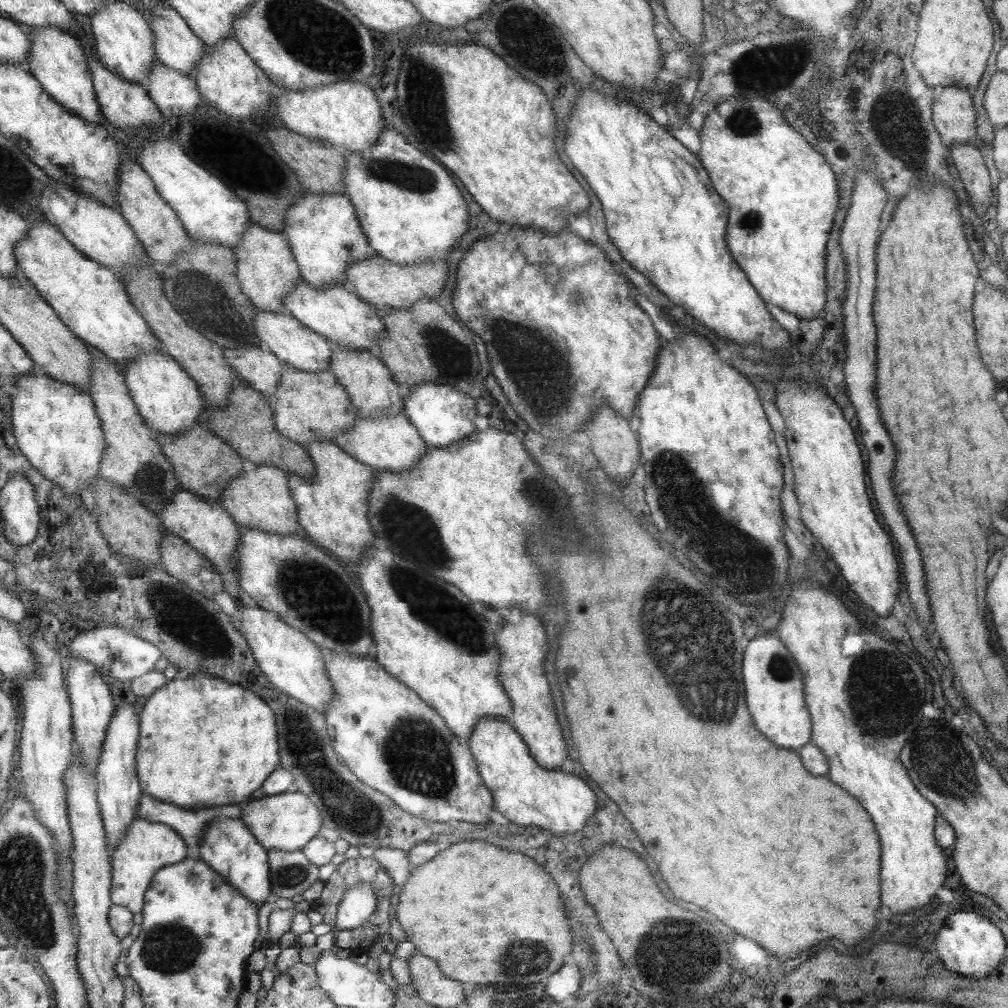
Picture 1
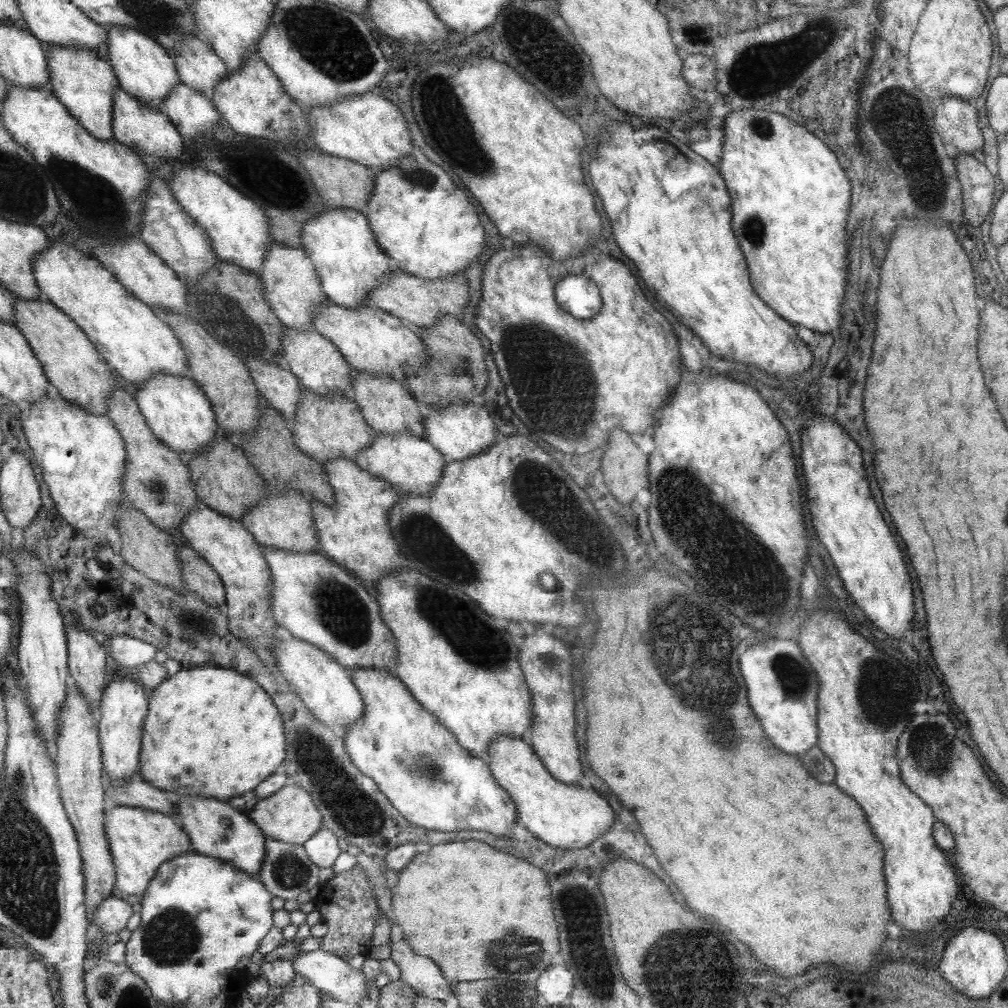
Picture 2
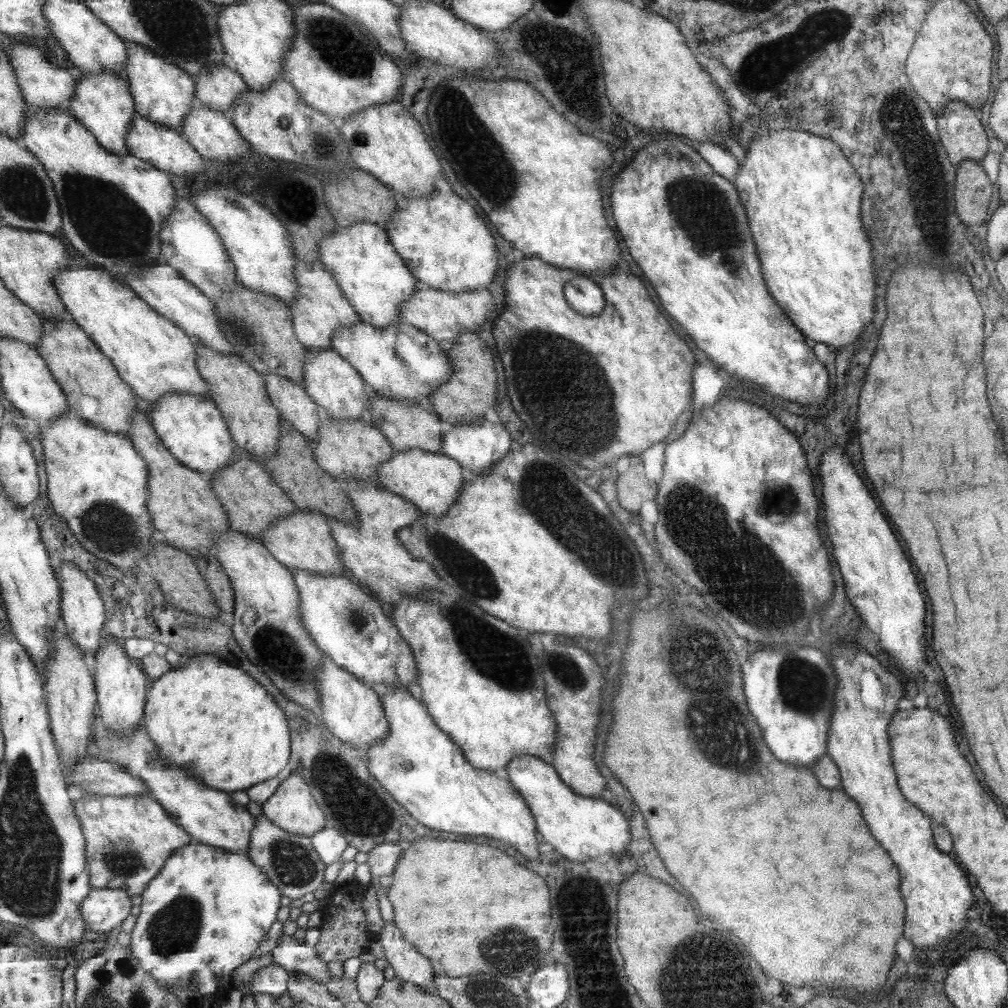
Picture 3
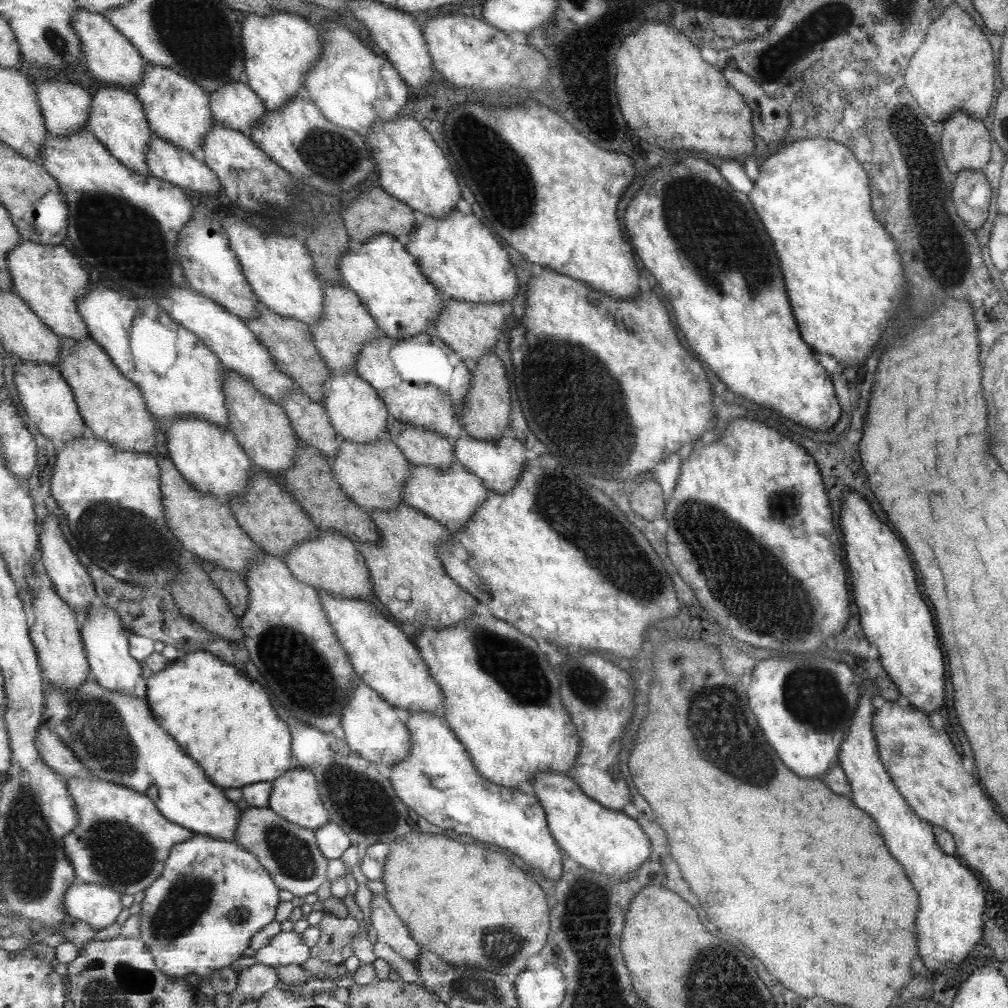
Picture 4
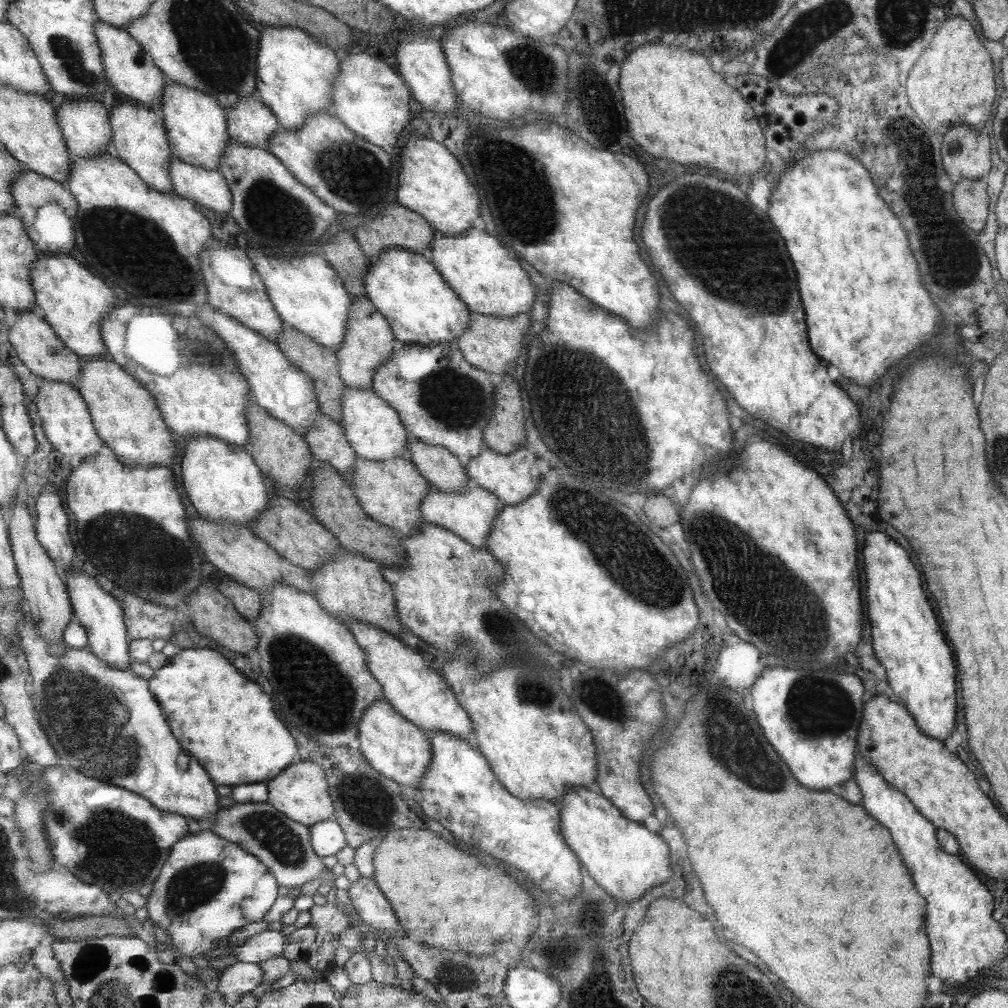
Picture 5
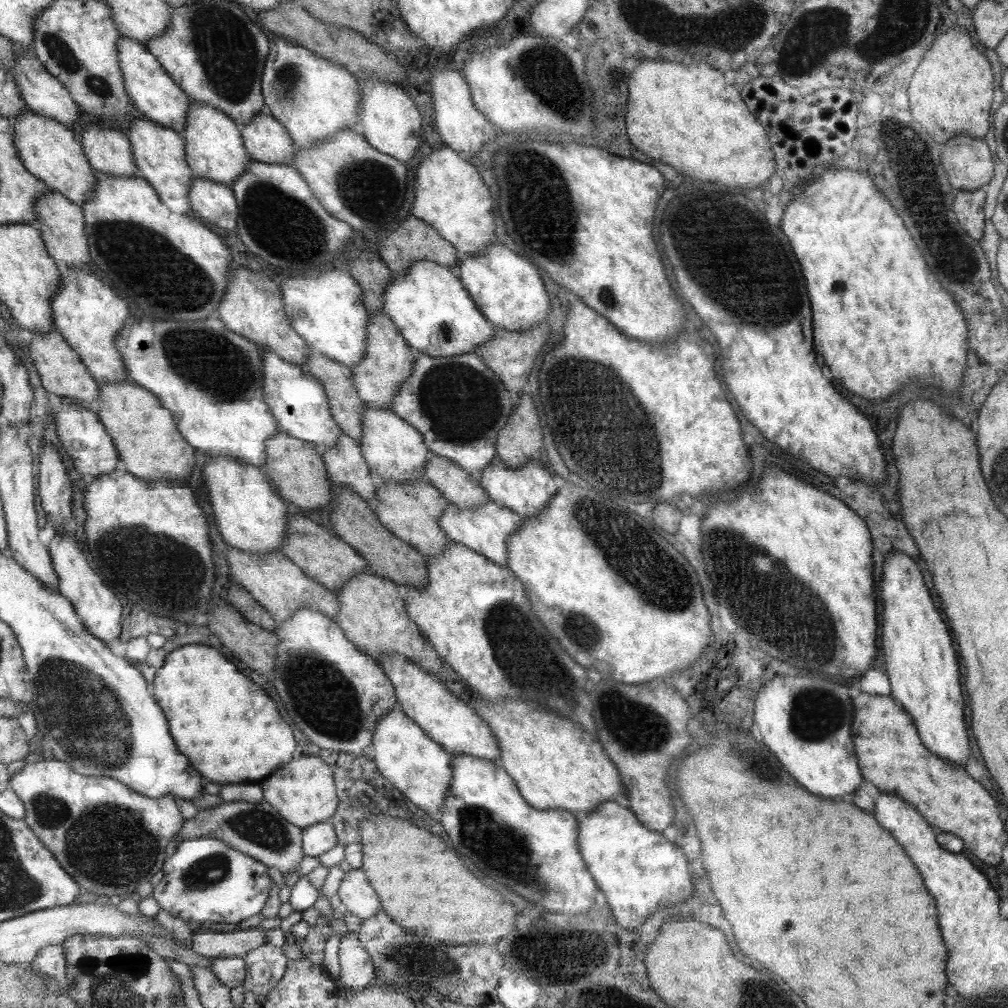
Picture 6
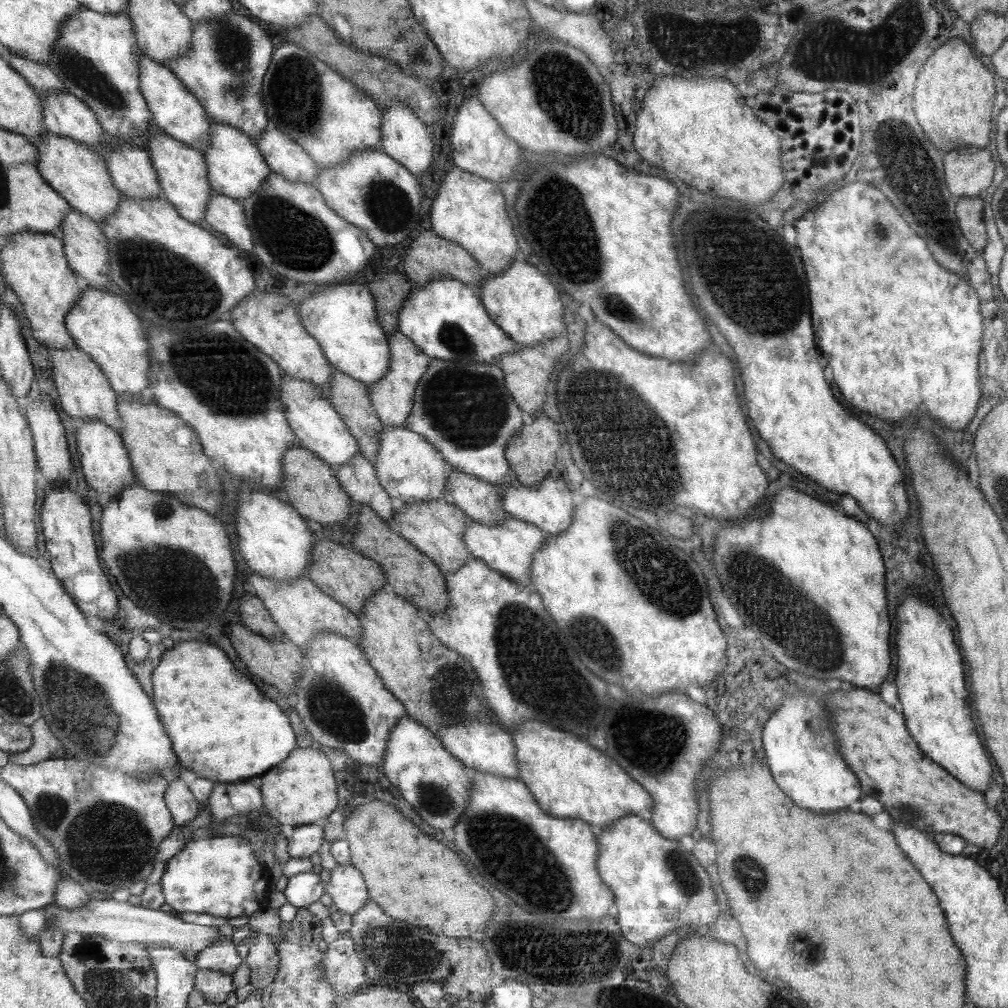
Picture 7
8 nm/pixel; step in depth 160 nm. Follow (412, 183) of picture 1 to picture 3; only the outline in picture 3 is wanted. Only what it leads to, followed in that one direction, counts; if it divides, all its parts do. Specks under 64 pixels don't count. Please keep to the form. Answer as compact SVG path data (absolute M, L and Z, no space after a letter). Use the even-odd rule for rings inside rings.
M453 190L443 194L428 194L419 198L406 198L406 204L392 216L386 229L392 238L397 252L407 261L421 285L429 284L433 288L451 292L473 292L477 288L489 288L497 280L499 270L499 248L493 232L477 216L475 208L459 198Z

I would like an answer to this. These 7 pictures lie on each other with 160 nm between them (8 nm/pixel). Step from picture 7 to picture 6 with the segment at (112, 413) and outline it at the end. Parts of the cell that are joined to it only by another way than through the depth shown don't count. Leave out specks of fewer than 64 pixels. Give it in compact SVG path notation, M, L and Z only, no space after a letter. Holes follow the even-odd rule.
M57 330L47 334L35 333L30 349L41 380L43 380L43 386L49 393L53 393L62 399L69 399L69 401L81 405L83 409L95 413L99 412L100 384L89 372L80 353L68 343L68 340L65 340L61 333Z

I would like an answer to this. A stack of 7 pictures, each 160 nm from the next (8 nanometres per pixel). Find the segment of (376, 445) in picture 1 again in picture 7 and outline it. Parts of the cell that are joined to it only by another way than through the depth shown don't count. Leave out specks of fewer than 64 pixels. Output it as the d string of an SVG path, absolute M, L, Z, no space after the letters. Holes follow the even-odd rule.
M509 514L508 519L503 520L501 525L485 525L470 518L465 533L465 542L472 556L485 561L497 572L503 572L517 581L517 584L527 585L530 584L533 555L542 549L546 537L546 532L537 528L536 525L517 520Z

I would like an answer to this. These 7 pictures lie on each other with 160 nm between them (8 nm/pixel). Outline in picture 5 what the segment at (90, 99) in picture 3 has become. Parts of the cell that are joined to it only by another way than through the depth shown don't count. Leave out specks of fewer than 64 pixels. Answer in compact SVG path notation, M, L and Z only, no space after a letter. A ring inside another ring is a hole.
M130 102L114 104L112 112L113 140L109 148L111 155L120 157L125 164L148 185L159 192L175 194L171 176L171 161L175 157L172 144L169 142L168 129L163 112L148 108L144 104Z

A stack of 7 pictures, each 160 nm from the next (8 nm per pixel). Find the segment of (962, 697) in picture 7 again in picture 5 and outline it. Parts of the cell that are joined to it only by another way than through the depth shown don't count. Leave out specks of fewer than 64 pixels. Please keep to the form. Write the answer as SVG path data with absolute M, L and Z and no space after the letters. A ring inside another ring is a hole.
M869 531L861 550L871 646L886 672L888 687L915 718L919 730L945 740L955 724L955 664L933 608L921 586L921 576L907 552L881 532Z

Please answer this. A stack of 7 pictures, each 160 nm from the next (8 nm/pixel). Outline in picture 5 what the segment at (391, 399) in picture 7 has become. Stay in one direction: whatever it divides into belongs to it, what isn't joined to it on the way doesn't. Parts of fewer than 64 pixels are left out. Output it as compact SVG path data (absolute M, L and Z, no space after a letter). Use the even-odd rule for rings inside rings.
M355 297L346 341L343 343L340 352L337 352L341 378L346 387L355 389L373 388L377 369L391 361L399 345L392 324L388 321L388 317L377 308L377 305L373 304L373 301L367 297Z

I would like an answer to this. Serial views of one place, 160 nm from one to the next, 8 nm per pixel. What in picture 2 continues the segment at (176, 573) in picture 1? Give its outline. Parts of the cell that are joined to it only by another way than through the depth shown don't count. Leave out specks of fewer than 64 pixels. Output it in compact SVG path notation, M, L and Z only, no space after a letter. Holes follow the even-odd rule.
M193 547L180 551L186 589L204 598L211 605L228 604L226 586L211 563Z

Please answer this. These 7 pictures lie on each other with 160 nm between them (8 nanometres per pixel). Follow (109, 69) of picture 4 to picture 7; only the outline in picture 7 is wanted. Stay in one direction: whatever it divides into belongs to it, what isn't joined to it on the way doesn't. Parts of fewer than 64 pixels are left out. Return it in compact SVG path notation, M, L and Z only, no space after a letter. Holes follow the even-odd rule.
M144 55L141 59L141 90L144 92L145 98L148 100L149 108L154 114L154 123L161 129L164 133L171 135L173 138L184 142L191 148L197 149L201 152L206 152L209 150L212 135L212 128L214 123L212 117L206 112L204 104L183 84L169 66L159 64L156 60L153 60L151 56Z

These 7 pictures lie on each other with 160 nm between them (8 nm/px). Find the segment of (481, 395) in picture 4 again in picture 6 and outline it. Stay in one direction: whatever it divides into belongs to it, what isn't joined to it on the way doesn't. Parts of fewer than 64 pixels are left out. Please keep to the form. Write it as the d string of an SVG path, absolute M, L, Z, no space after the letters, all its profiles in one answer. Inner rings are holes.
M525 394L517 400L519 402L509 419L509 424L497 437L499 460L513 469L521 468L544 446L543 432L533 400Z

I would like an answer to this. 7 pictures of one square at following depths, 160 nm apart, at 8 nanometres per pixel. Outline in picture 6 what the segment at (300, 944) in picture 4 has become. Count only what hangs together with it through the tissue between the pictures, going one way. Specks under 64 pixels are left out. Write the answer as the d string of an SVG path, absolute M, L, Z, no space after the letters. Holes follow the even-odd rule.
M202 927L192 936L192 949L200 955L209 958L243 957L250 950L267 944L265 931L260 928L216 933L204 930Z

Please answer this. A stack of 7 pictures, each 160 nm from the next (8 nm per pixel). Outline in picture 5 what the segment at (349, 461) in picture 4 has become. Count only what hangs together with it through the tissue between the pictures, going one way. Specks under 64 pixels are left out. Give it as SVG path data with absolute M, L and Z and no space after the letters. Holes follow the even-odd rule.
M408 455L377 461L358 457L354 476L350 476L348 482L351 482L361 506L373 520L392 527L402 537L415 536L422 530L425 520L421 505L425 503L433 486Z

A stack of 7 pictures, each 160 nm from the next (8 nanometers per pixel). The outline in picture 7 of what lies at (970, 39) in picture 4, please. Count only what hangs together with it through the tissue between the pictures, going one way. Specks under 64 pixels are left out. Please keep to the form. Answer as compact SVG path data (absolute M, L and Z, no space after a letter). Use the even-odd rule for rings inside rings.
M951 39L929 56L929 64L925 64L921 76L917 76L917 120L921 120L925 136L929 136L941 152L963 146L985 149L991 132L993 94L993 80L985 66L973 58L963 40Z

